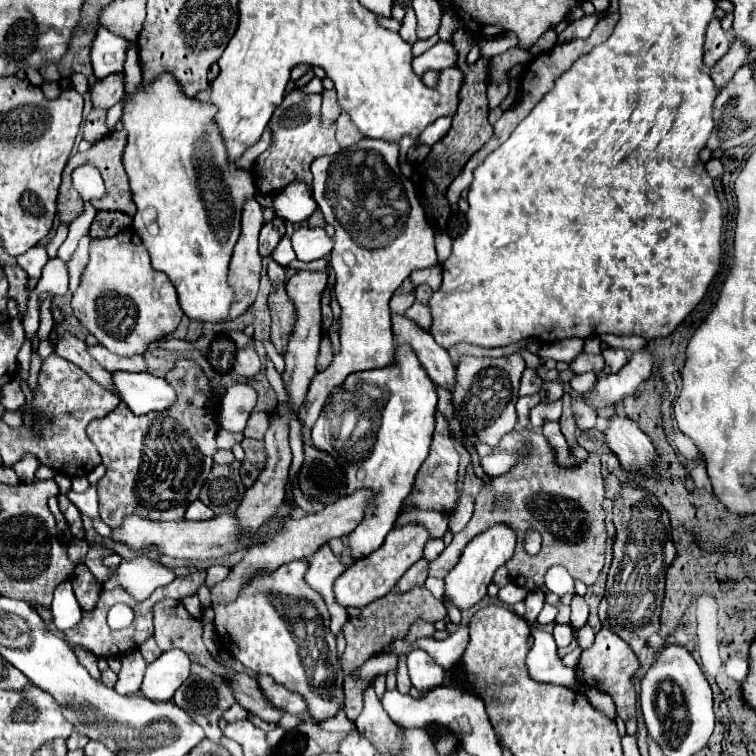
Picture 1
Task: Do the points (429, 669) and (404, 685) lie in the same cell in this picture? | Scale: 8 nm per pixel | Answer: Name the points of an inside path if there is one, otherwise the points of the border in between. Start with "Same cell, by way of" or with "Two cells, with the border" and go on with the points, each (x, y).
Two cells, with the border (407, 652), (407, 666), (409, 669), (409, 676), (411, 678), (411, 684), (413, 684), (413, 687)

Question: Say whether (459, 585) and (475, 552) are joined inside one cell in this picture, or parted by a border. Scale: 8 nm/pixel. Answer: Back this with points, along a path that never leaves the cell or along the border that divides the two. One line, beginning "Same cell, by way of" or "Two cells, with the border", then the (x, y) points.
Same cell, by way of (471, 570)

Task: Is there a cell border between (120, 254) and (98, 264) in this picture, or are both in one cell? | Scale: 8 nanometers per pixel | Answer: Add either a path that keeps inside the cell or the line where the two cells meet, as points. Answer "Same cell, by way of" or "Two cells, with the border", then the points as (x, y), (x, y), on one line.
Same cell, by way of (110, 263)

